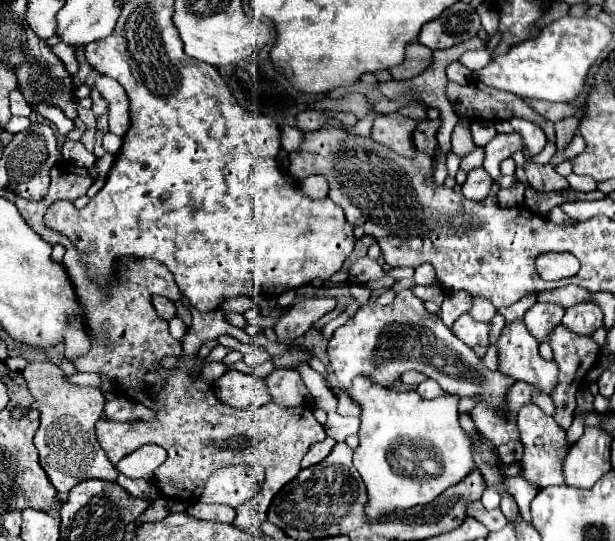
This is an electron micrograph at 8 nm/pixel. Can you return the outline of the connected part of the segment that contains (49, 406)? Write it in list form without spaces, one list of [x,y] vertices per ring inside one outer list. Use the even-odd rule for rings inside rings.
[[[31,362],[23,370],[23,378],[27,382],[29,392],[35,402],[33,408],[41,412],[41,426],[33,438],[41,468],[45,470],[49,482],[57,492],[69,492],[75,484],[87,478],[101,480],[117,480],[115,466],[107,460],[105,452],[97,444],[95,438],[95,422],[103,414],[103,392],[99,388],[83,388],[69,384],[63,378],[63,370],[51,362]]]

